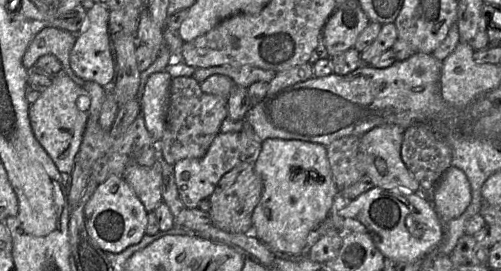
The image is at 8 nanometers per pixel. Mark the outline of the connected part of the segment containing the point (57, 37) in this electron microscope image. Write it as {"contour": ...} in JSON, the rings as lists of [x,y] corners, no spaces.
{"contour":[[[45,27],[31,41],[23,57],[23,64],[30,69],[38,59],[46,54],[55,55],[62,70],[78,85],[82,86],[84,80],[76,76],[70,65],[70,54],[78,38],[78,33],[67,30]]]}

